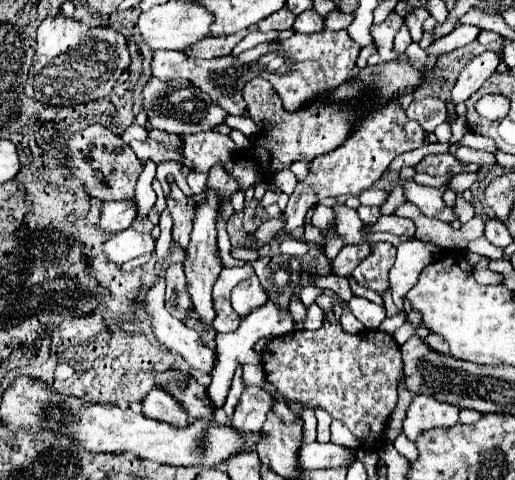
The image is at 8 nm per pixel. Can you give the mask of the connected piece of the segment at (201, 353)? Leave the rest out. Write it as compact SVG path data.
M159 280L156 286L150 288L144 300L144 310L152 316L152 328L158 336L158 342L164 344L168 350L184 356L184 360L190 362L194 368L206 374L212 372L212 364L216 364L216 352L202 344L194 328L188 328L166 310L165 286L165 280Z

